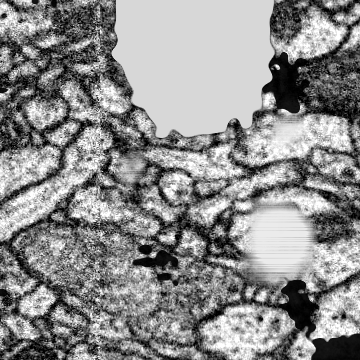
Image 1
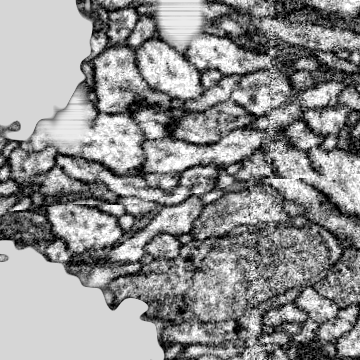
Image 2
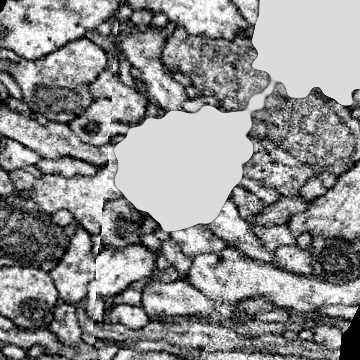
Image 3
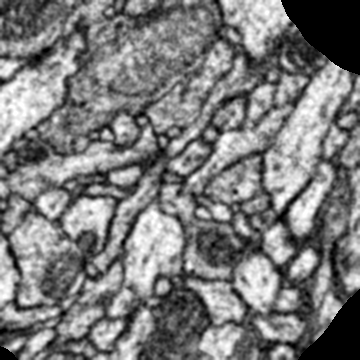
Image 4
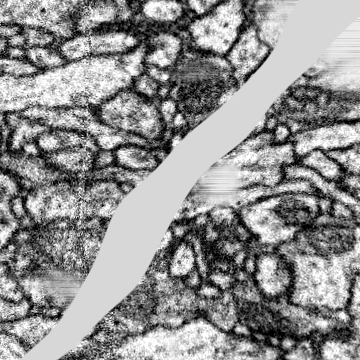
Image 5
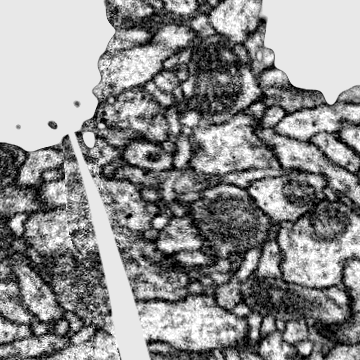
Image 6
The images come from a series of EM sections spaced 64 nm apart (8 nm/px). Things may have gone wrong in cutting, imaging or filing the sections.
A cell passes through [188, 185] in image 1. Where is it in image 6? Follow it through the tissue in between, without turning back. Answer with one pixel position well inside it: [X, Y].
[149, 155]

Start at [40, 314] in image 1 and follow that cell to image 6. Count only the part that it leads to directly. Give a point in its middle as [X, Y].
[0, 330]

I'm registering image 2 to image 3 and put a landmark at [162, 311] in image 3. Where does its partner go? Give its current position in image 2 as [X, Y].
[217, 37]

